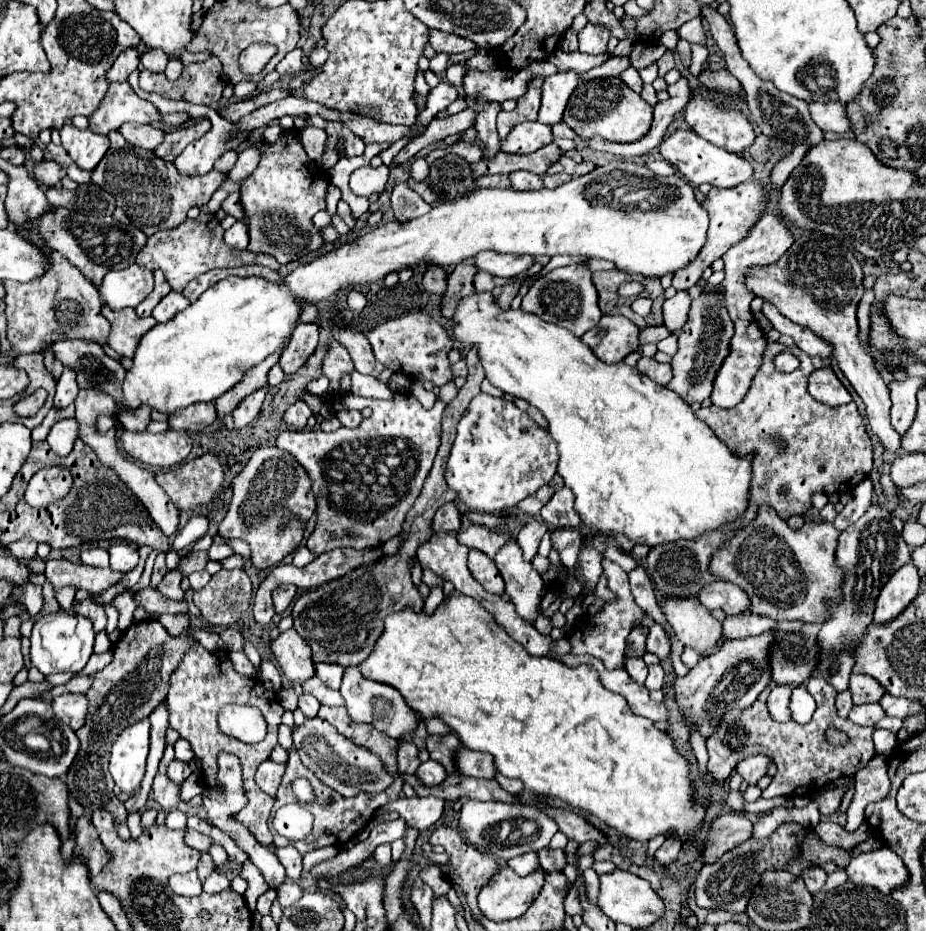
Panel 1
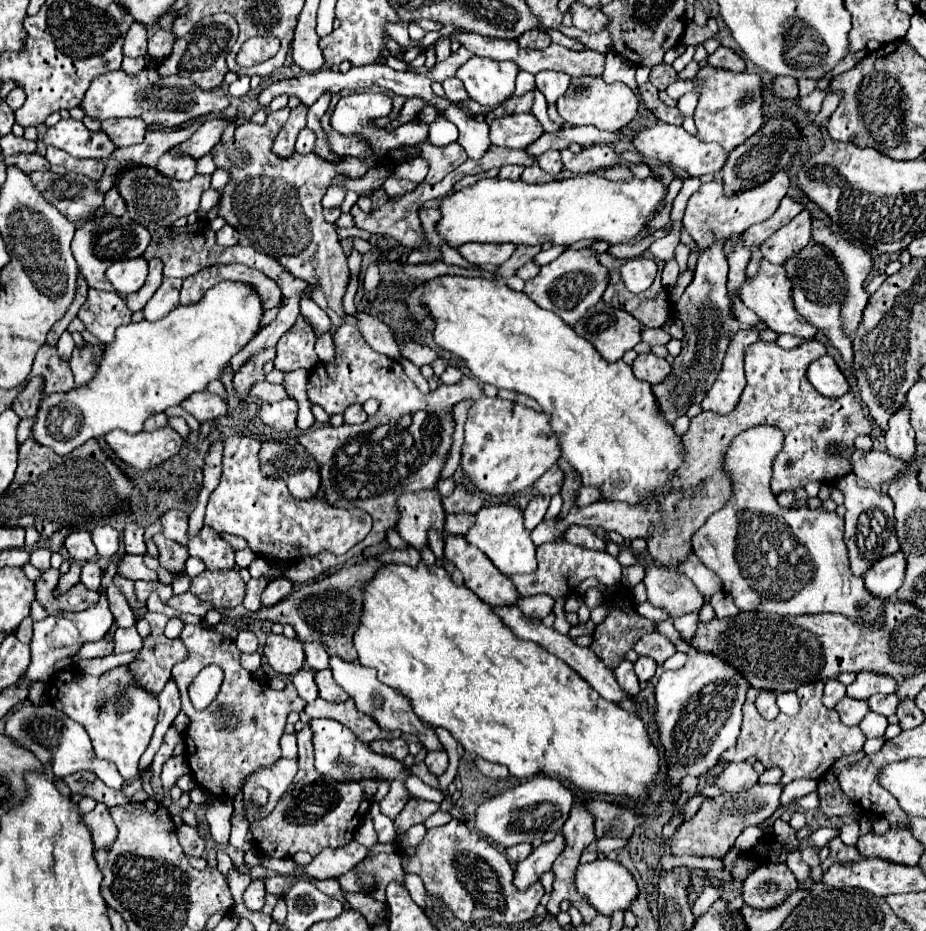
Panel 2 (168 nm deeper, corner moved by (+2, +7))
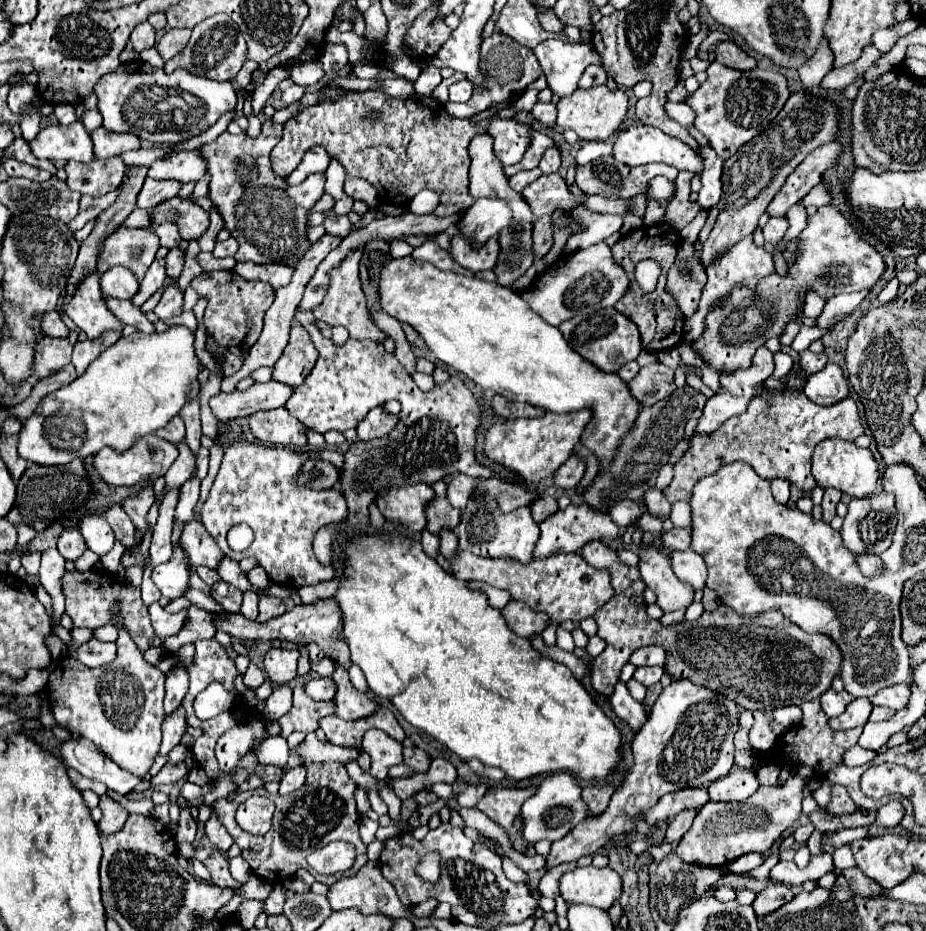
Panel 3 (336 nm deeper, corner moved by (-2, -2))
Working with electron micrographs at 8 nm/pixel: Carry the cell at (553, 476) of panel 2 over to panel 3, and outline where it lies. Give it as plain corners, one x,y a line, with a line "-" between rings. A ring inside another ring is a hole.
572,455
564,465
560,465
560,469
554,475
554,485
558,489
574,489
580,479
584,477
586,471
586,461
580,455

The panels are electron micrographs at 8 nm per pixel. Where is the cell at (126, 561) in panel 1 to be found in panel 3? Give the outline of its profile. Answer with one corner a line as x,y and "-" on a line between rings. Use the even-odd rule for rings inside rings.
86,515
78,521
78,531
82,533
86,547
96,555
106,555
114,545
114,533
102,515

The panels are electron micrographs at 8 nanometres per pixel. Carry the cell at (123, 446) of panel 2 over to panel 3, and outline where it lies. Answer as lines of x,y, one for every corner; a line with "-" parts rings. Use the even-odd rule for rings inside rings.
146,435
146,437
140,437
128,451
124,451
122,455
118,453
112,453
112,449
104,447
102,451
98,451
94,455
94,463
92,467
98,471
100,479
108,485
114,485
114,487
132,487
132,485
138,485
142,481
154,481
158,477
164,477
166,471
170,469
172,461
178,457
178,449
176,445
172,445
170,441
164,441
156,435

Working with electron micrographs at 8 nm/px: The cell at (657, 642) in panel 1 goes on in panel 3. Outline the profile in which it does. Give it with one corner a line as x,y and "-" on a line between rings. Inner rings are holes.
656,645
642,647
642,649
634,651
632,657
630,657
630,663
634,667
644,667
644,665
660,665
660,667
664,667
664,661
666,661
666,653
664,653
662,647
656,647

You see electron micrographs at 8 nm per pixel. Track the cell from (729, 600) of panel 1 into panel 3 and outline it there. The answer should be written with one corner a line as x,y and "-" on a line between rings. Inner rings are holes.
692,549
674,551
672,553
672,569
680,581
692,585
694,589
702,591
706,587
706,575
708,575
706,565
704,565
702,557
698,553
694,553

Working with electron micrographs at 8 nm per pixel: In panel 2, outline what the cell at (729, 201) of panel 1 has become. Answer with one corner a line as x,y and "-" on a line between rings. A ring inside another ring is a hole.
776,172
768,182
748,188
742,192
726,194
724,192
724,182
720,178
702,184
688,200
688,208
684,214
684,230
692,236
692,240
698,244
700,250
708,250
714,242
718,240
728,240
732,236
740,236
744,230
748,230
752,224
766,220
772,216
780,204
780,200
786,196
790,186
788,172

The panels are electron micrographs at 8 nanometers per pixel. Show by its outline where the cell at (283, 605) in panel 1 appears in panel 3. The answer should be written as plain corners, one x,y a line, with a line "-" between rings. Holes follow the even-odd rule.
272,595
262,597
260,603
258,603
258,609
260,609
260,615
258,615
256,621
260,621
260,623
264,623
268,619
274,619
274,617
280,617
286,611
284,609
284,603
280,599
272,597

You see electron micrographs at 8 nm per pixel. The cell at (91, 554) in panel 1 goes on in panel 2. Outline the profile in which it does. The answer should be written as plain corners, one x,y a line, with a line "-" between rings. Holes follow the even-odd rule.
72,532
64,540
64,546
66,546
70,558
74,562
80,562
80,564
94,560
96,554
98,554
96,552
96,546
94,546
94,542
92,542
92,538
90,538
88,532

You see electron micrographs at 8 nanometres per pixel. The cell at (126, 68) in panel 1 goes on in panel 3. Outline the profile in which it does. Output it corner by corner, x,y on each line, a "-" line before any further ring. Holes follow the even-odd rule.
144,21
144,23
136,25
136,29
130,35
130,41
138,53
144,49
150,49
156,43
156,29
148,21

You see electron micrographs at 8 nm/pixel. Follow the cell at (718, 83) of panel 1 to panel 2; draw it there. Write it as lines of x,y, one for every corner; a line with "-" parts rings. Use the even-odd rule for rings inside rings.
720,46
714,54
708,56
708,64
714,68
722,68
722,70
730,70
730,72
744,72
744,60
734,54
730,48

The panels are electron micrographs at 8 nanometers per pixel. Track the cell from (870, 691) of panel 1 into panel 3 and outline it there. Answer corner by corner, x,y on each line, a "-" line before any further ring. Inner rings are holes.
900,683
900,685
892,685
888,689
880,689
880,693
876,693
876,697
870,697
872,705
886,705
894,711
904,709
908,705
908,699
910,699
908,683

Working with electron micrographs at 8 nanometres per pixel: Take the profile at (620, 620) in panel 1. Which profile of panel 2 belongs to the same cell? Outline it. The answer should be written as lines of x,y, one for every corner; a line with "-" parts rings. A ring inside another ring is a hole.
556,540
556,542
546,542
542,546
538,546
536,550
536,560
538,560
538,568
532,576
512,576
512,582
516,586
516,590
522,596
536,596
538,594
547,594
556,598
564,598
568,590
568,598
584,578
598,578
599,582
606,586
614,586
620,582
622,578
622,566
618,564
618,560
614,556
610,556
608,552
600,552
600,550
586,550
582,546
574,546
568,544
564,540

